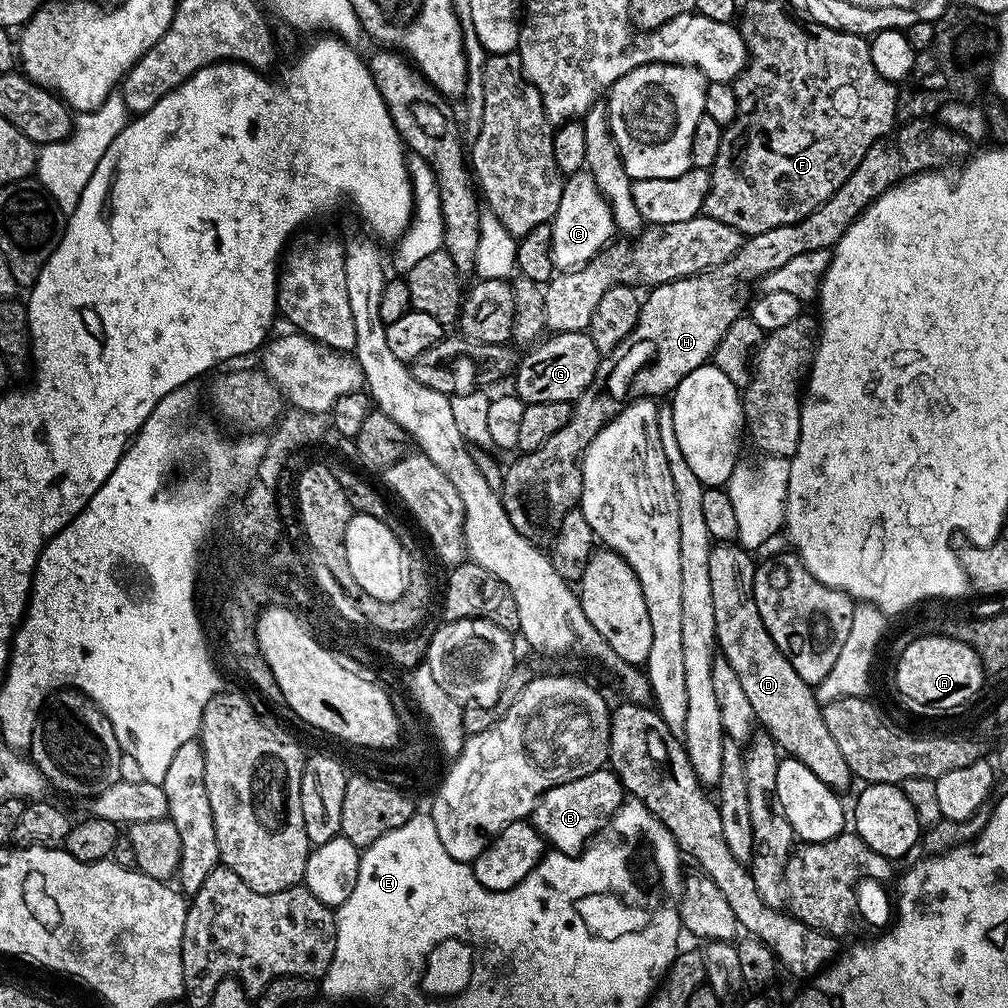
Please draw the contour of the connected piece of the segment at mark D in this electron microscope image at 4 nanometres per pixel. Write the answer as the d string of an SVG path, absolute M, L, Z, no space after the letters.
M720 542L715 545L710 554L710 594L714 594L714 626L716 627L716 643L722 658L730 662L730 666L734 666L734 674L738 674L738 682L742 682L742 691L746 693L746 698L750 702L750 706L756 715L756 724L765 732L769 732L772 741L775 742L781 753L787 754L791 759L801 760L809 770L817 776L822 782L826 782L826 786L837 794L844 794L851 784L854 784L854 777L850 766L846 766L846 758L842 754L842 750L838 750L838 742L834 742L834 738L830 735L830 730L826 730L826 722L824 721L824 710L816 694L813 685L803 680L798 674L798 670L794 670L794 666L790 666L790 662L782 654L782 650L778 650L778 646L774 646L774 638L770 638L770 630L766 630L766 626L762 622L762 614L758 614L758 602L754 602L754 574L756 573L758 564L754 559L753 553L740 546L736 542Z

